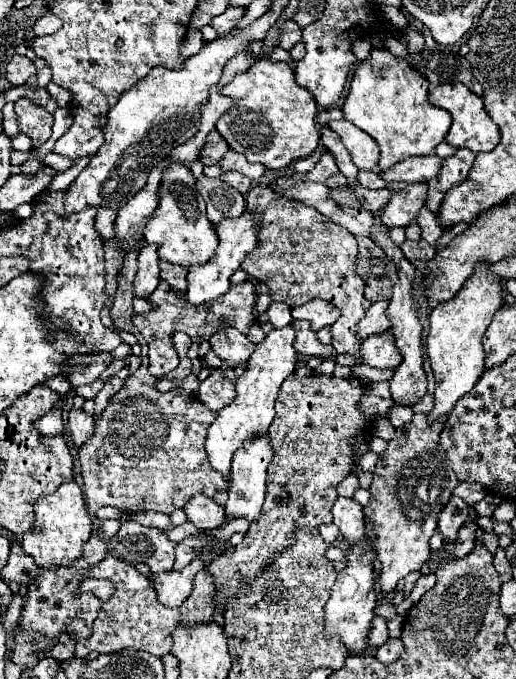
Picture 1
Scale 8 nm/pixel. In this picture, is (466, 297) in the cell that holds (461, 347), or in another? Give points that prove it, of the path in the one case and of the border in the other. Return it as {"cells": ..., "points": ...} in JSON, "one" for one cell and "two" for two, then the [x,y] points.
{"cells":"one","points":[[462,338]]}

